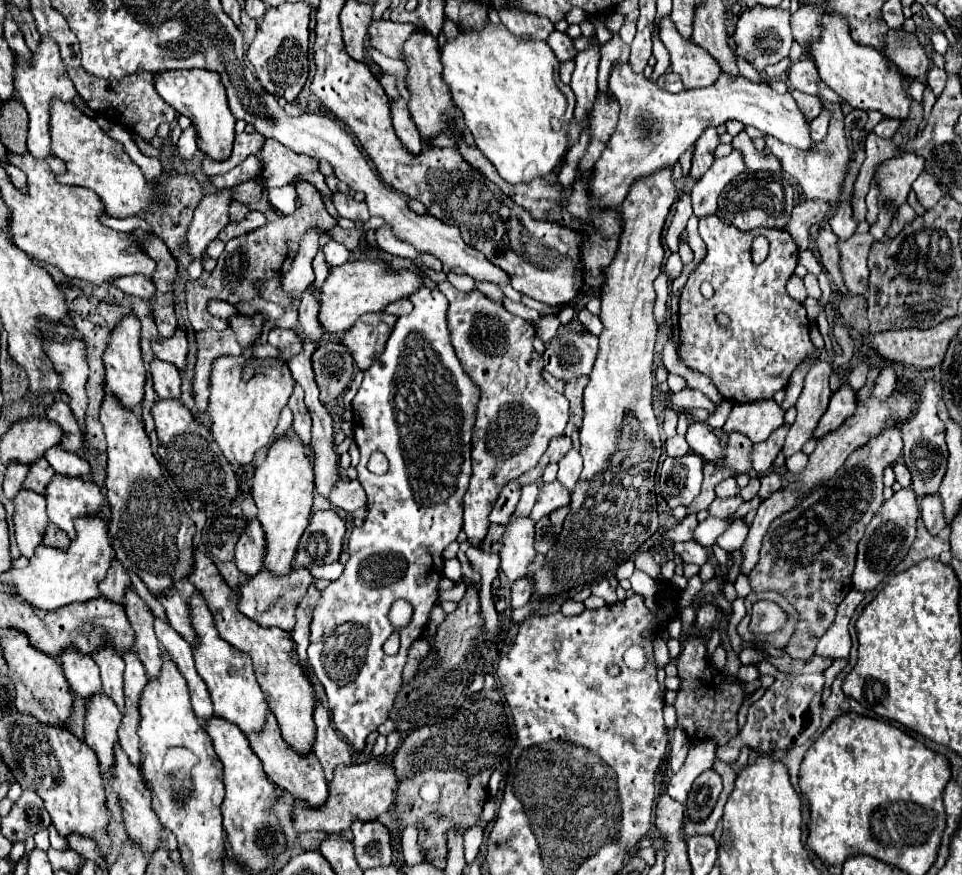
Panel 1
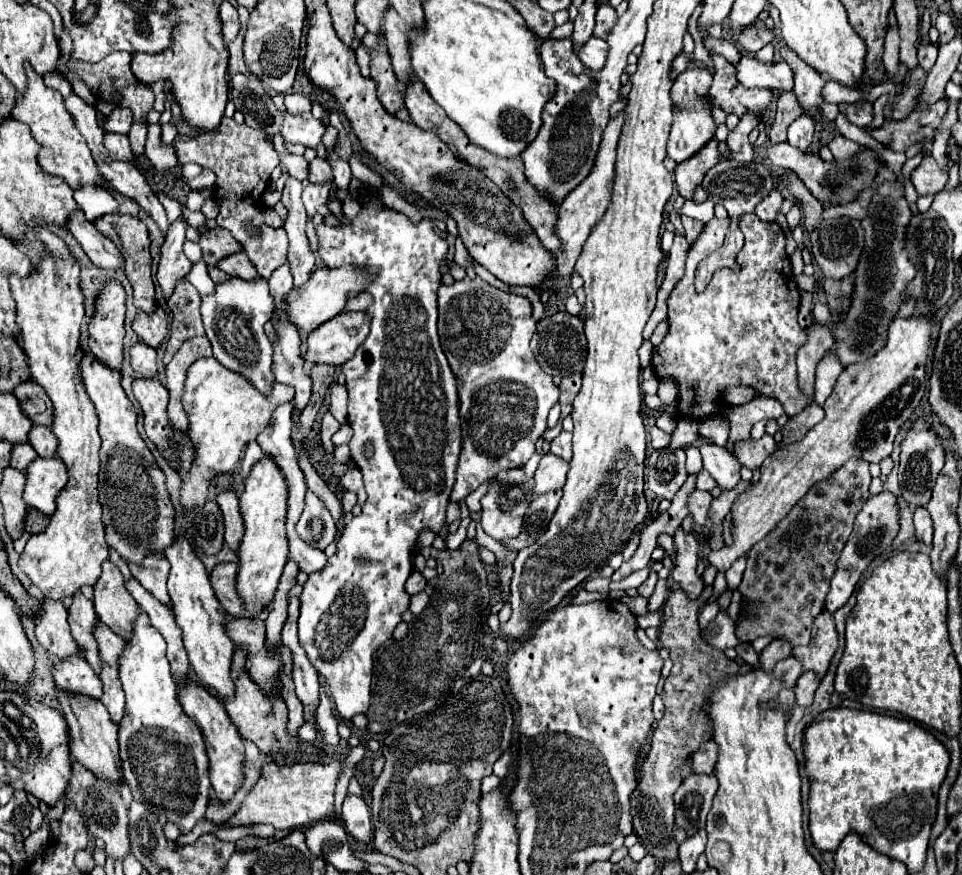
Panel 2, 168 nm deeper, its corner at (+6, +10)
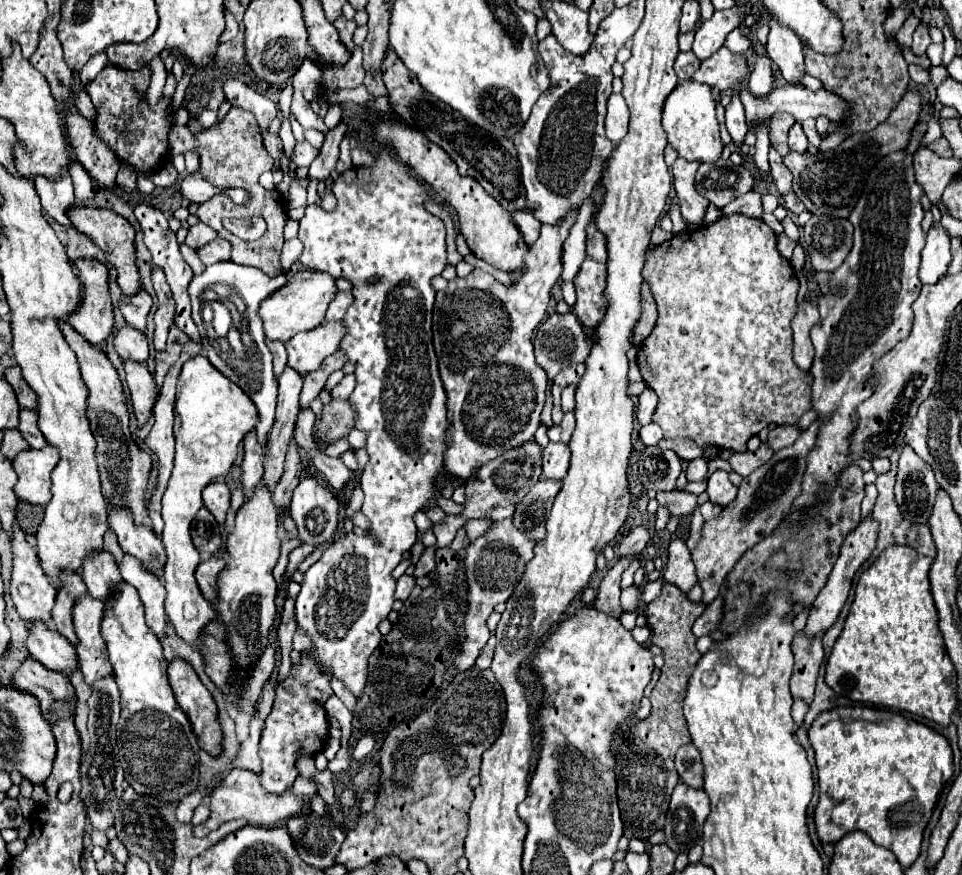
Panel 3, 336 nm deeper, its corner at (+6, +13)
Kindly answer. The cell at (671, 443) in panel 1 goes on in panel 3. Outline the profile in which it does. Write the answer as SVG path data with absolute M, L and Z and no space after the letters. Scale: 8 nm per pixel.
M651 422L651 424L647 424L647 426L641 426L639 438L641 438L641 442L643 442L645 446L657 446L659 440L663 438L663 432L661 432L661 428L659 428L657 424Z

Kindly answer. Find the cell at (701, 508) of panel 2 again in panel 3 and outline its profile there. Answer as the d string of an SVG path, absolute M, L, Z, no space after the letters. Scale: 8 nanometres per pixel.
M681 490L657 492L655 498L657 498L659 506L665 506L673 516L687 516L697 506L697 496L691 492L681 492Z

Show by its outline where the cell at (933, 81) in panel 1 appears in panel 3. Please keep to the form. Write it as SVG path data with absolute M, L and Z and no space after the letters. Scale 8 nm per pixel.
M921 22L921 24L917 26L917 30L915 30L915 34L913 34L913 44L911 44L911 48L913 48L915 54L925 54L925 50L927 50L929 44L931 44L929 26Z

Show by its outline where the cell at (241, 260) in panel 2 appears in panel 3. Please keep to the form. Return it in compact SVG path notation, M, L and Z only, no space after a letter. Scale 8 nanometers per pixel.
M217 238L217 240L211 240L209 244L197 248L195 252L199 254L199 258L201 258L203 264L215 264L215 262L229 260L229 256L231 256L229 250L231 250L231 244L227 240Z

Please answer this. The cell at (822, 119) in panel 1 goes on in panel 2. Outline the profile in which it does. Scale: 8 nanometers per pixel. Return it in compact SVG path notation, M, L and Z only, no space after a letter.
M801 115L797 117L791 125L789 125L789 143L801 151L807 151L811 139L813 139L813 119L809 115Z

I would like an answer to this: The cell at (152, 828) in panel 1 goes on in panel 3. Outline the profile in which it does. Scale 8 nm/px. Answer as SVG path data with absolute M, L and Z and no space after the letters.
M27 656L27 660L23 660L23 664L13 672L13 688L35 696L43 714L49 714L49 706L55 700L69 700L71 708L75 710L77 698L69 676L45 668L31 656Z

